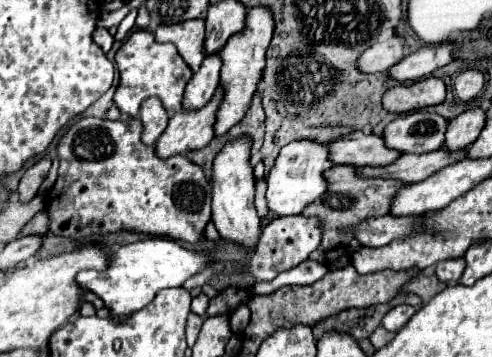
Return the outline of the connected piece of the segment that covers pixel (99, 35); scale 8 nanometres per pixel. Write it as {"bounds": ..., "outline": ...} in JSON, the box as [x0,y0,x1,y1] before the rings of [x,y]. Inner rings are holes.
{"bounds":[94,27,114,53],"outline":[[[98,27],[98,29],[94,31],[94,41],[96,41],[100,47],[104,47],[104,51],[108,53],[110,47],[112,47],[112,43],[114,43],[114,37],[108,33],[108,29]]]}

